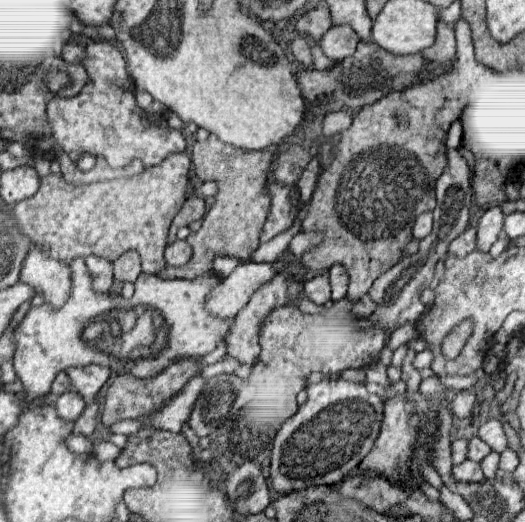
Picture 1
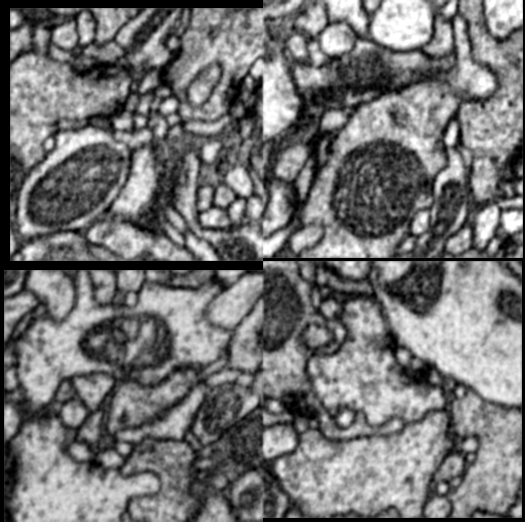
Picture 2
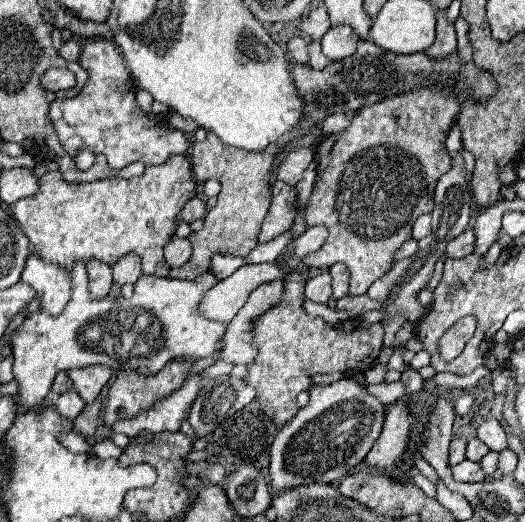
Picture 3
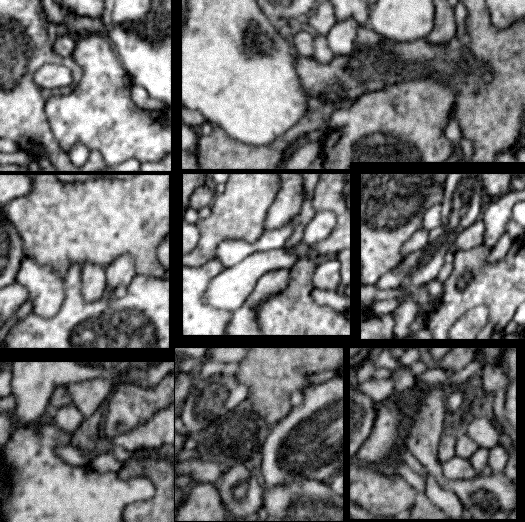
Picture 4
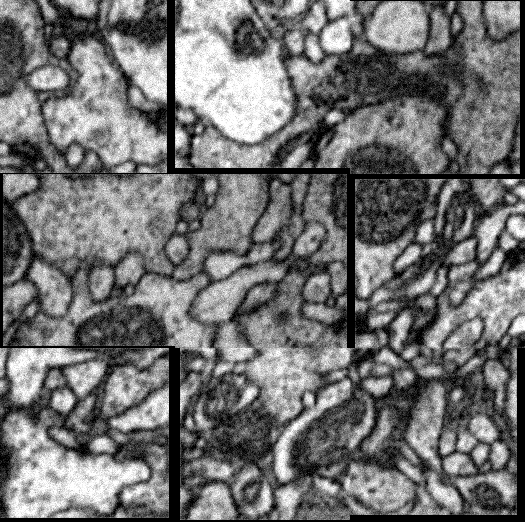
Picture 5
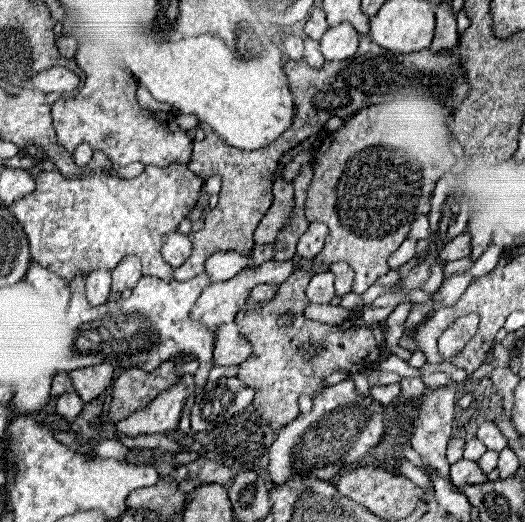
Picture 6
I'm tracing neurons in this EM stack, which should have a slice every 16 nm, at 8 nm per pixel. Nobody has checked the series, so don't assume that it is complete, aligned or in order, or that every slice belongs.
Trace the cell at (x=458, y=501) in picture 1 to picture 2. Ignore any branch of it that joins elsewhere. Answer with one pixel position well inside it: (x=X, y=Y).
(x=202, y=250)

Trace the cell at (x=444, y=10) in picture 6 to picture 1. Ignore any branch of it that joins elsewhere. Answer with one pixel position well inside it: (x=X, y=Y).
(x=442, y=52)

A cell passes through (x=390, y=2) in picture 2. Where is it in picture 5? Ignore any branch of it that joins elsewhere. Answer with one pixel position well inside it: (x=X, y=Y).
(x=400, y=25)

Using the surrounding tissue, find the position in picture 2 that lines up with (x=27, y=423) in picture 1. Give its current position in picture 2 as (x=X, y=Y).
(x=31, y=431)

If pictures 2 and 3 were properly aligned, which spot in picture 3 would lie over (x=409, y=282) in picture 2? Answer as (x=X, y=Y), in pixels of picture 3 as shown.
(x=150, y=25)

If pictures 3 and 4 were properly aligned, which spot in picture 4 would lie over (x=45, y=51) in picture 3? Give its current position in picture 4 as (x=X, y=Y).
(x=40, y=48)

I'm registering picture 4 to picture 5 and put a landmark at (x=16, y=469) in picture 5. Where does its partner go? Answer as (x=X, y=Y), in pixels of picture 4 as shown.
(x=22, y=487)

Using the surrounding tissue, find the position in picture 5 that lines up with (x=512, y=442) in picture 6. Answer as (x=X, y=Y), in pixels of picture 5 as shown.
(x=504, y=434)

